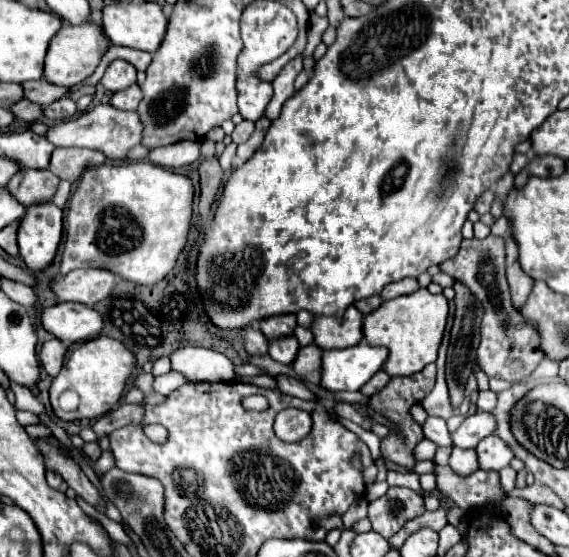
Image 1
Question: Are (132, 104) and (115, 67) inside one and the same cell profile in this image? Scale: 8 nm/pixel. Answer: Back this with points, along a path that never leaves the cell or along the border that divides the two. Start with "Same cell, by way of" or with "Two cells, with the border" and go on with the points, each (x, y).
Two cells, with the border (112, 94), (117, 93), (118, 91), (123, 91), (124, 89), (127, 89), (128, 87), (130, 87), (130, 85), (133, 85), (136, 82)

